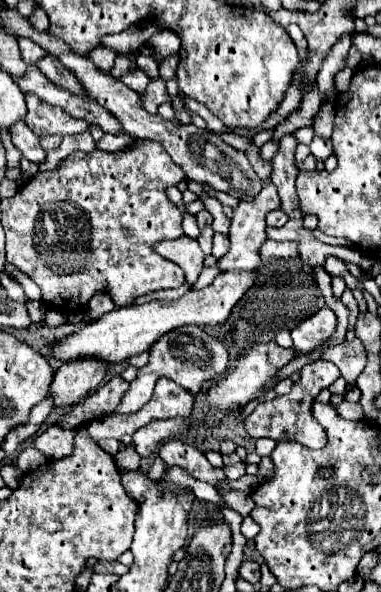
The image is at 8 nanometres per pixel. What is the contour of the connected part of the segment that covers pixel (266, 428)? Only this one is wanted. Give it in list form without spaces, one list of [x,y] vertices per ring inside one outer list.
[[[317,360],[317,362],[309,362],[301,368],[301,378],[299,378],[299,384],[293,384],[291,392],[285,394],[285,396],[275,396],[273,400],[265,400],[261,402],[247,418],[245,418],[245,430],[247,434],[253,438],[253,440],[259,440],[259,438],[271,438],[275,442],[283,442],[283,440],[289,440],[289,442],[299,442],[307,448],[325,448],[327,444],[327,436],[325,436],[325,430],[321,428],[321,424],[313,418],[313,404],[315,404],[315,398],[317,394],[331,386],[337,378],[339,378],[339,368],[333,364],[333,362],[325,362],[325,360]]]

